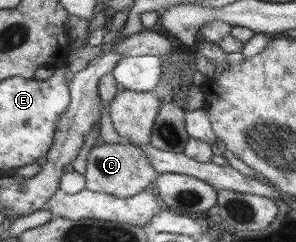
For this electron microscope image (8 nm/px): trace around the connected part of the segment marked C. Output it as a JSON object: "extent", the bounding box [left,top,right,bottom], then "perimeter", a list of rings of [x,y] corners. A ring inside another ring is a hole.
{"extent":[85,141,154,198],"perimeter":[[[120,141],[118,143],[103,143],[93,146],[87,156],[85,164],[85,189],[92,192],[103,192],[116,198],[130,198],[137,195],[148,182],[154,180],[153,165],[147,154],[132,143]]]}

